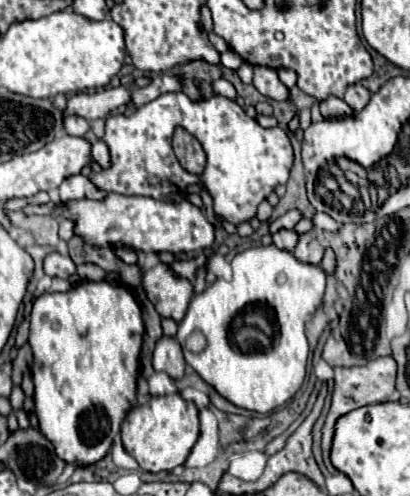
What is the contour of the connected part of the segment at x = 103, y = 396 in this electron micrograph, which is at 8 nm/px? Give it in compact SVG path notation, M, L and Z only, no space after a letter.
M79 282L67 292L45 292L33 302L29 318L29 344L33 350L33 384L37 380L39 428L55 444L59 458L69 464L101 460L119 434L121 420L135 400L139 352L143 344L143 318L135 294L119 284Z

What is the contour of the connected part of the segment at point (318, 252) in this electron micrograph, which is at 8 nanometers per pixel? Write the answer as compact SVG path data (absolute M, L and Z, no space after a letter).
M311 228L309 232L299 236L299 242L295 246L295 256L299 256L299 260L307 260L309 264L321 264L323 258L323 244L317 240L317 232L315 228Z

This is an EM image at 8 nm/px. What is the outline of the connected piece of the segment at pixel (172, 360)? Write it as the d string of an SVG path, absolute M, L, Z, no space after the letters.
M163 336L157 342L155 352L153 352L153 368L167 372L175 380L183 378L185 358L183 358L183 350L175 338Z

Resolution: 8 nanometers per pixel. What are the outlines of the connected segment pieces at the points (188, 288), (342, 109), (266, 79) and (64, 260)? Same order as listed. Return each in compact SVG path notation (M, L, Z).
M159 262L155 268L149 268L143 272L143 282L141 282L147 298L153 302L155 310L165 316L165 318L173 318L175 322L181 322L185 312L187 312L187 306L193 298L193 284L187 280L187 278L181 278L177 276L169 264L163 264Z
M329 96L329 98L321 100L319 108L321 108L321 114L325 118L343 118L343 116L349 116L353 112L351 106L343 98L337 98L337 96Z
M255 66L255 78L253 86L267 98L271 100L289 100L289 88L279 80L277 72L273 68L265 66Z
M51 252L45 258L45 274L51 278L67 280L69 276L75 274L75 264L69 256L61 256L59 252Z

